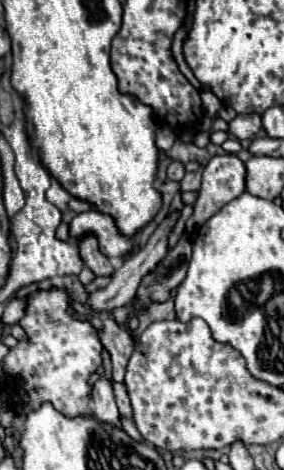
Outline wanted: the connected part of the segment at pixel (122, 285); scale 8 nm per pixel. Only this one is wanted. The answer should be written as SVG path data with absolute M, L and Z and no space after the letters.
M178 214L166 216L166 218L162 220L162 224L156 228L156 232L150 236L148 244L146 244L140 252L136 252L136 254L132 254L130 258L126 258L126 260L122 262L122 266L116 268L116 272L114 272L114 276L112 276L112 282L110 282L104 290L98 290L98 292L90 294L88 304L90 304L94 310L98 310L98 312L108 312L108 310L114 310L114 308L118 308L118 306L126 306L126 304L130 304L130 302L134 300L136 290L138 290L142 278L144 278L148 272L152 272L152 270L156 268L156 264L166 256L166 252L168 252L168 248L166 248L166 238L168 238L168 232L170 232L170 228L174 226L176 218L178 218Z

